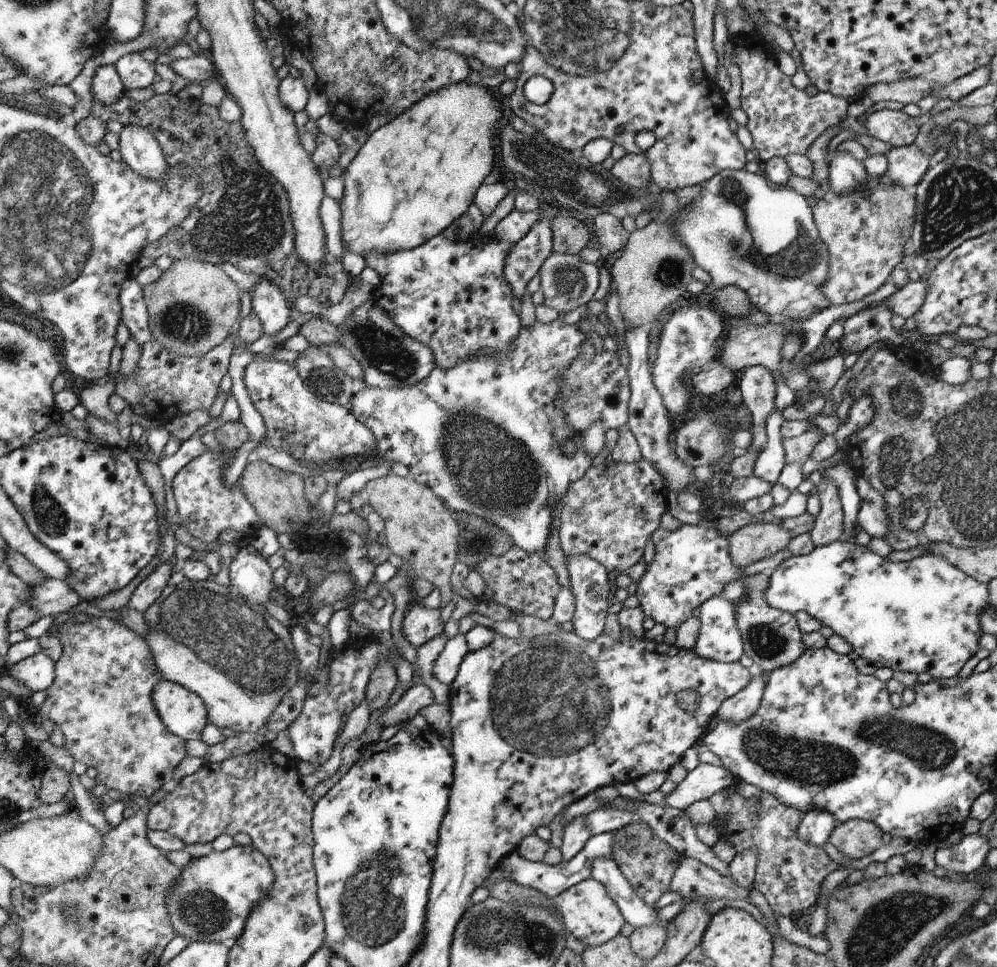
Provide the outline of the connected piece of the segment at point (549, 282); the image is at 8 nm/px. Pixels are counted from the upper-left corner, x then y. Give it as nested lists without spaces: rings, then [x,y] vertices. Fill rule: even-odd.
[[[553,250],[542,263],[539,274],[540,288],[544,293],[543,304],[556,309],[559,313],[568,313],[582,304],[588,304],[599,286],[599,268],[582,260],[580,255],[562,254]]]

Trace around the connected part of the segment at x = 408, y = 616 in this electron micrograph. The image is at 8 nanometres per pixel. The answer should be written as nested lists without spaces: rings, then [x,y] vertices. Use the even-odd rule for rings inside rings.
[[[414,602],[411,607],[405,614],[400,632],[403,633],[408,644],[420,648],[425,642],[443,632],[440,608],[420,608],[417,602]]]

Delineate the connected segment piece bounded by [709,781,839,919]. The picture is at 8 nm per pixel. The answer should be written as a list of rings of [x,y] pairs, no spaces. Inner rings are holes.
[[[738,781],[727,789],[714,793],[709,799],[715,808],[715,816],[718,818],[726,816],[725,822],[716,827],[719,838],[732,842],[730,847],[732,850],[736,849],[737,853],[754,849],[759,854],[754,885],[765,895],[776,919],[782,915],[790,917],[792,912],[798,913],[804,908],[814,908],[824,878],[830,872],[838,869],[839,864],[832,860],[822,847],[807,843],[797,835],[797,828],[803,813],[797,808],[782,804],[773,794],[759,789],[757,786]]]

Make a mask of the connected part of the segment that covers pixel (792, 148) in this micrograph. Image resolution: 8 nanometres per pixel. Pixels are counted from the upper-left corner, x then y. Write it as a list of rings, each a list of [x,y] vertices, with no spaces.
[[[757,35],[743,37],[730,37],[726,58],[738,66],[742,79],[740,104],[748,117],[748,130],[753,138],[753,151],[760,161],[769,161],[772,157],[785,157],[789,159],[794,155],[806,155],[812,142],[826,132],[830,126],[836,126],[847,116],[847,107],[850,101],[834,96],[829,92],[818,92],[809,96],[804,90],[800,90],[792,84],[791,78],[787,77],[778,66],[776,54],[771,46]]]

